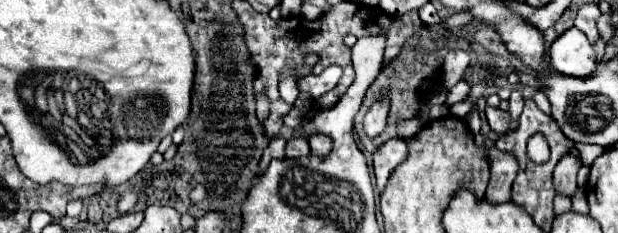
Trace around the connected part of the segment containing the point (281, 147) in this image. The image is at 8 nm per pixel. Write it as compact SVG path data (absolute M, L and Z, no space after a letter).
M273 138L273 140L269 142L269 146L265 148L265 152L263 152L263 156L261 156L259 168L265 170L273 158L285 158L285 140Z

